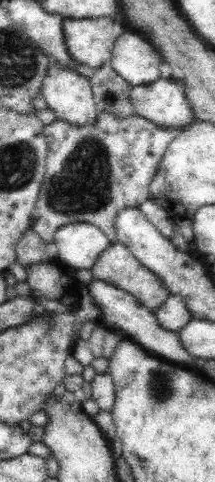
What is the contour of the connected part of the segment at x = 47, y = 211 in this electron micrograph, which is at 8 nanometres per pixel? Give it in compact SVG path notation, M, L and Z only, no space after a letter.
M99 110L92 125L78 127L58 118L45 125L48 142L46 176L29 229L48 244L61 225L86 222L99 227L111 243L116 242L116 213L148 200L150 179L169 143L181 129L156 125L134 112L128 117L118 117Z

